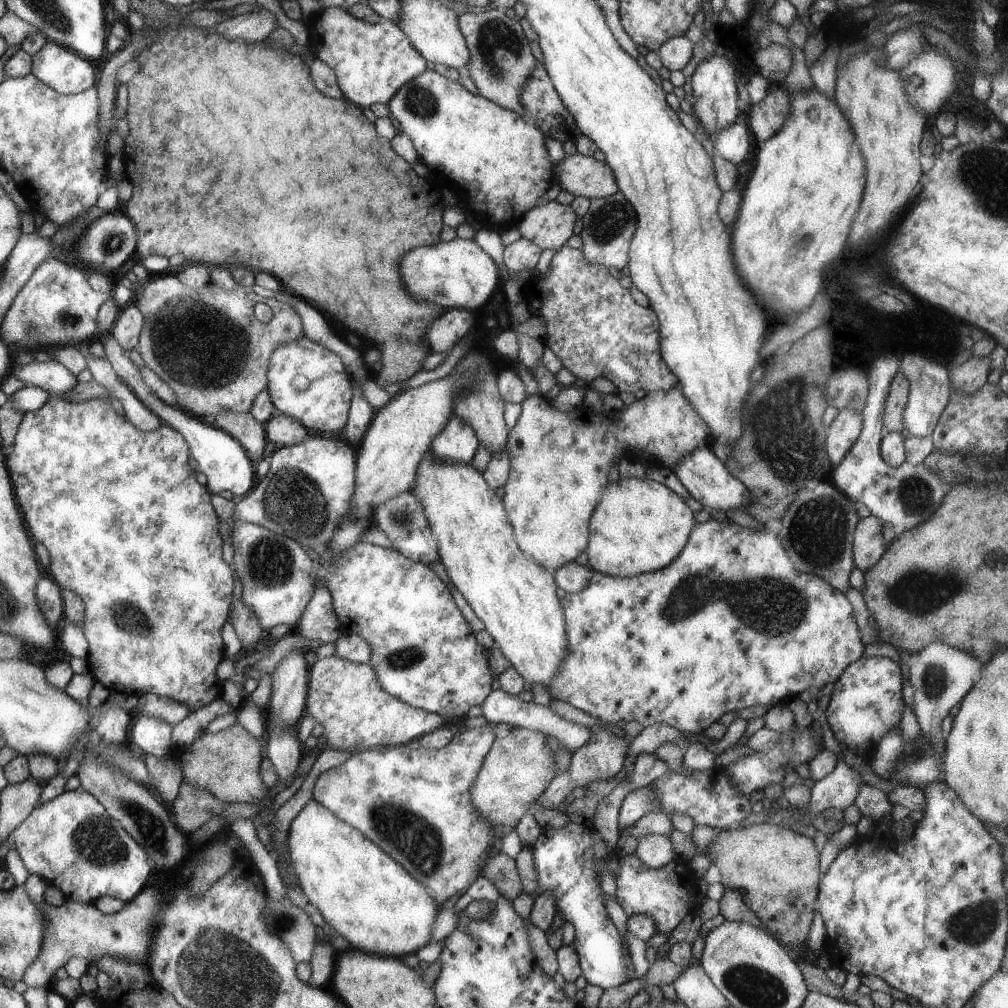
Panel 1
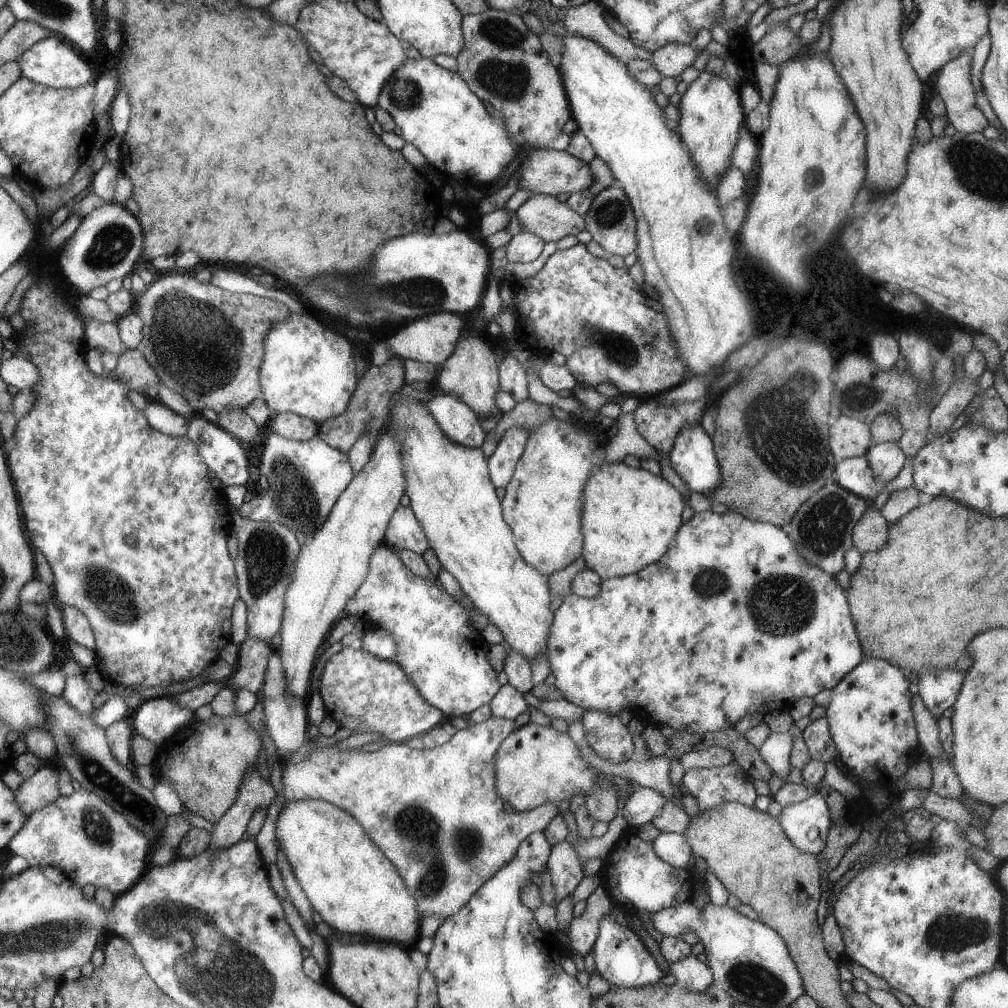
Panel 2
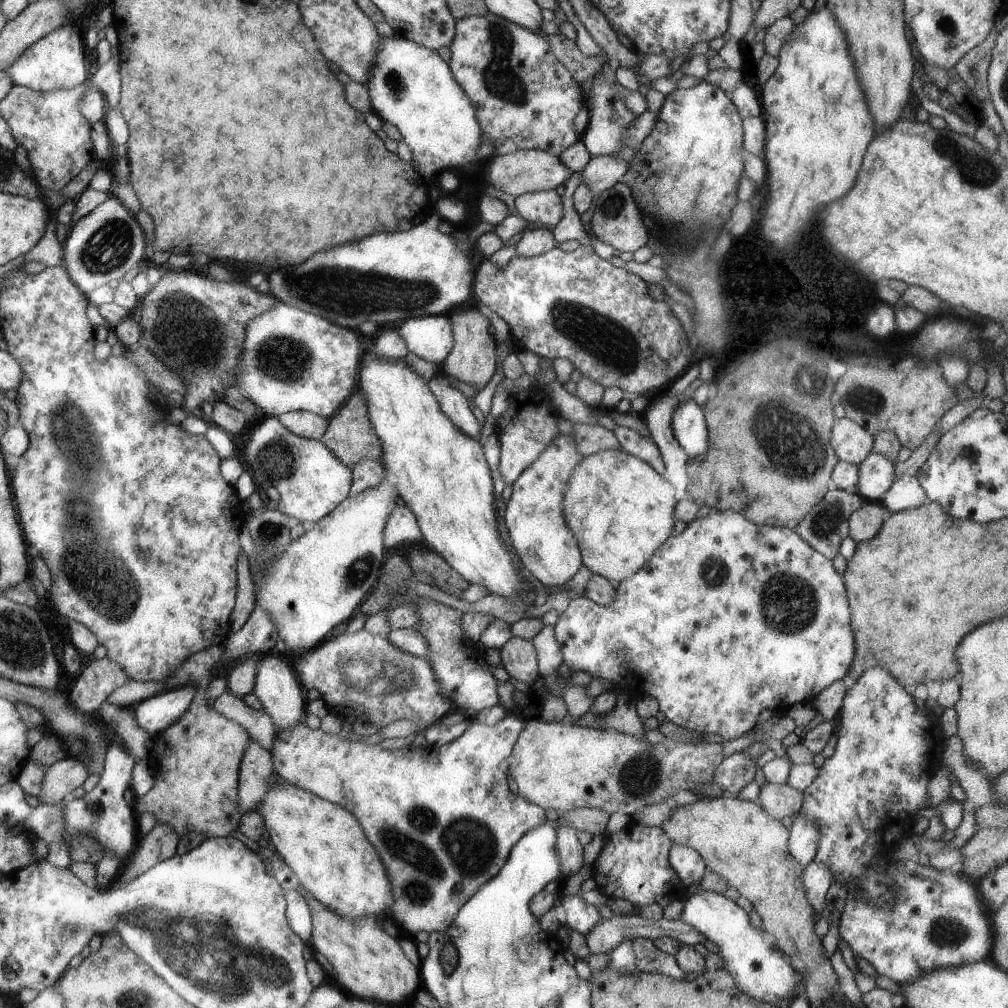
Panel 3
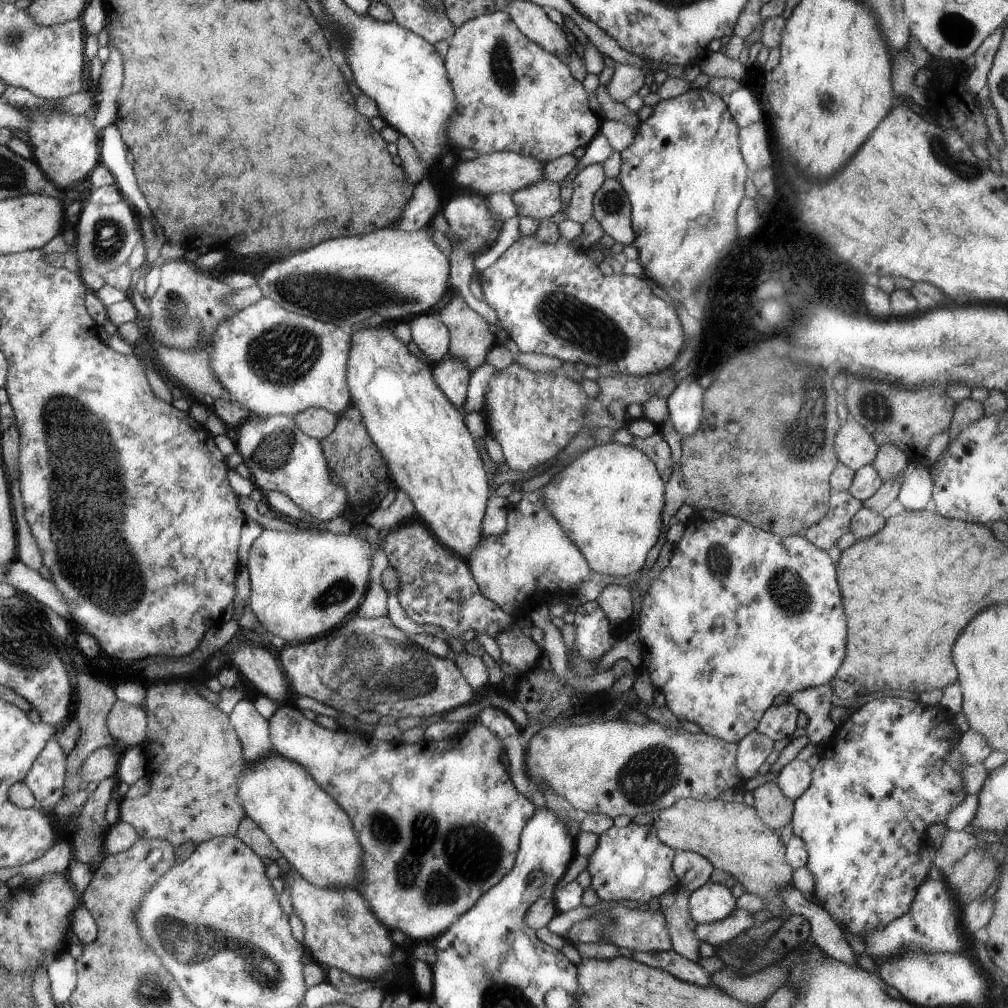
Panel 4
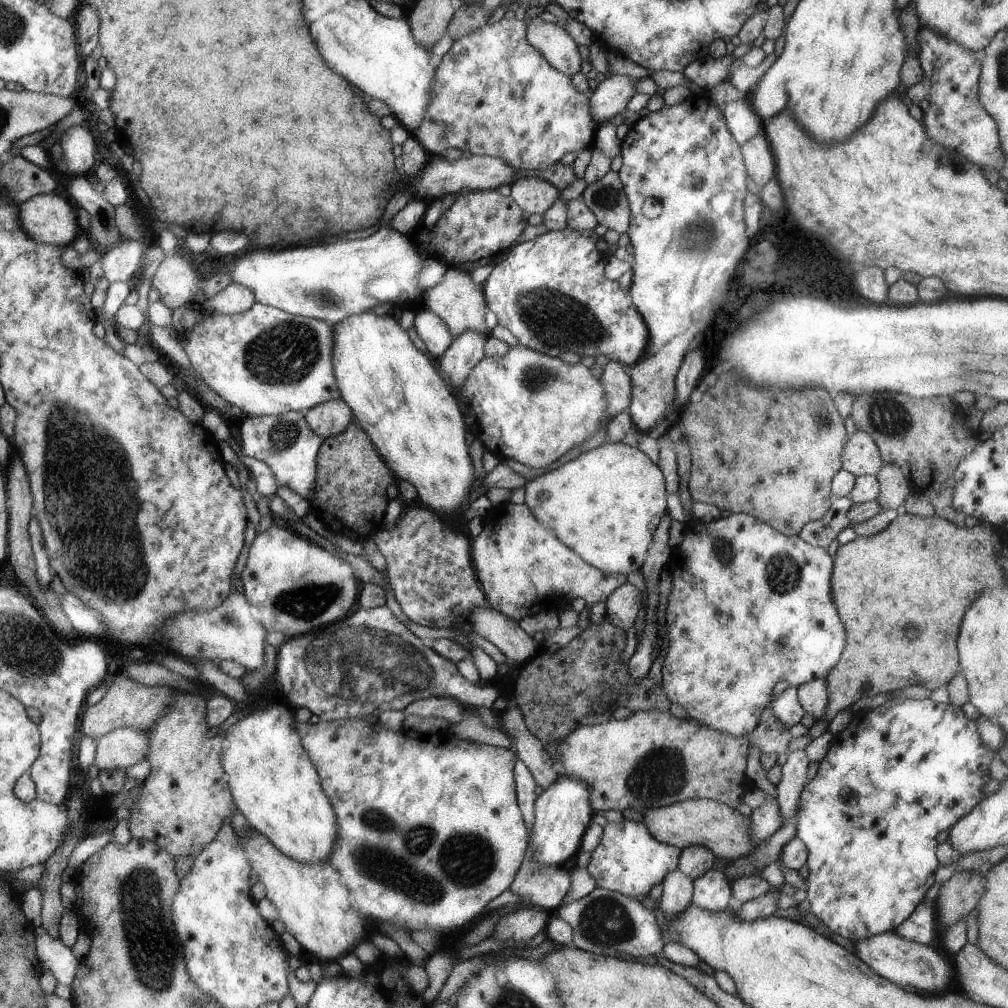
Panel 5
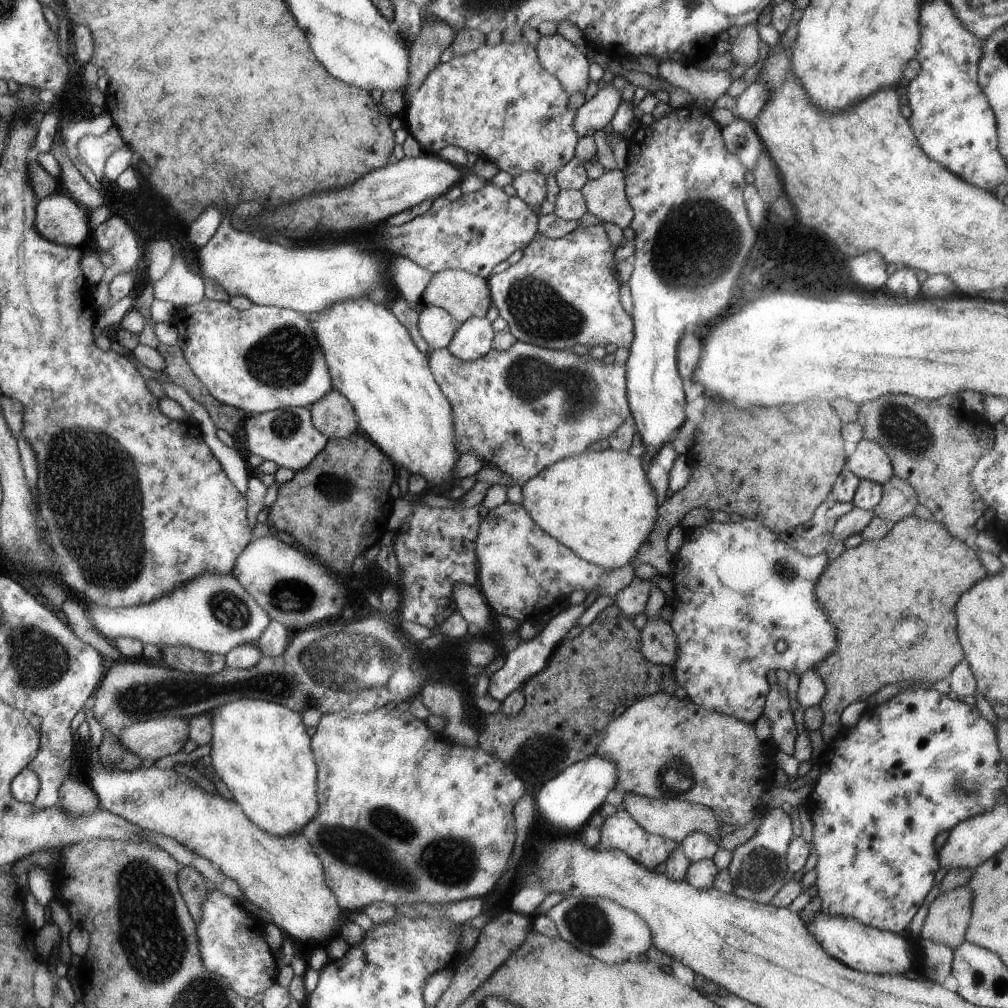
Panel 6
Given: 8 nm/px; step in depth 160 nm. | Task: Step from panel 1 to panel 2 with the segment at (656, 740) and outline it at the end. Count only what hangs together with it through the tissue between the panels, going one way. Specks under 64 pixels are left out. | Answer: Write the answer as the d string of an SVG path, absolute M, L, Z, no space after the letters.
M624 796L618 800L618 814L609 822L609 829L604 835L586 840L569 832L568 840L574 845L581 864L588 858L600 858L605 862L608 861L608 856L614 852L621 839L621 834L628 830L628 824L621 813L628 799Z

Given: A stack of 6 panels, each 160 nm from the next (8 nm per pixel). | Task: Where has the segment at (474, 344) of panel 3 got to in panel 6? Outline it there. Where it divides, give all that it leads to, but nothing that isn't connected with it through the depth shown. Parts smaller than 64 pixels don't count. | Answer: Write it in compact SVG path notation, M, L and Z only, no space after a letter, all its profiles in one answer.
M448 269L433 273L428 286L421 294L424 305L442 307L450 313L456 324L466 323L468 318L485 317L491 301L491 291L487 279L460 269Z

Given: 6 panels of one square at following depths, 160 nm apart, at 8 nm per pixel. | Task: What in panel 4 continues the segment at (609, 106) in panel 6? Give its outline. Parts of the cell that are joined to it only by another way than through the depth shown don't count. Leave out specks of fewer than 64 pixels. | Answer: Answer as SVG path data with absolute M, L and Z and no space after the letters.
M619 64L605 87L613 101L623 103L627 98L636 95L644 84L647 84L645 78L645 72L642 69L627 64Z

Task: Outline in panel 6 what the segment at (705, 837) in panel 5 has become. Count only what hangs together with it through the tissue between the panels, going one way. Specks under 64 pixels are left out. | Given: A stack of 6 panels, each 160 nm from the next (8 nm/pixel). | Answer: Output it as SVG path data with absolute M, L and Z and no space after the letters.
M634 793L623 795L623 809L642 827L653 835L675 840L680 844L683 838L696 831L705 832L708 836L718 840L721 836L717 833L718 828L723 825L717 818L715 812L700 803L680 799L650 798Z

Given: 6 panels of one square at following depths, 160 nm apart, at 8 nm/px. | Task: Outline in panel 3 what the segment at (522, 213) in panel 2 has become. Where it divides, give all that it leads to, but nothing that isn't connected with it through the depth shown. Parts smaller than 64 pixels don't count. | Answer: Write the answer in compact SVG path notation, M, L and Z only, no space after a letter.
M557 190L525 193L516 197L516 210L521 220L554 229L564 218L563 201Z

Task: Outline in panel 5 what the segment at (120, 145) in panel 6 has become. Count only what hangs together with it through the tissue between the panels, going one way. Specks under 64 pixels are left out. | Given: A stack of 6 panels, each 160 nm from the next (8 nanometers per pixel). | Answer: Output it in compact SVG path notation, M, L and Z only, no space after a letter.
M84 126L70 127L68 132L61 135L59 140L63 148L63 161L55 161L55 170L63 171L66 178L86 174L94 164L94 140L84 130Z

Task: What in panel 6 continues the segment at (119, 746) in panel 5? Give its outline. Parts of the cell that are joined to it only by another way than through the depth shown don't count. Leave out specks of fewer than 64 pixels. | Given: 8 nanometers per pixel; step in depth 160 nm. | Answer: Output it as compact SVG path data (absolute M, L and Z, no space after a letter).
M184 717L150 719L123 728L118 736L127 750L140 756L142 760L152 758L152 760L159 761L181 750L186 740L189 739L189 722L190 720Z

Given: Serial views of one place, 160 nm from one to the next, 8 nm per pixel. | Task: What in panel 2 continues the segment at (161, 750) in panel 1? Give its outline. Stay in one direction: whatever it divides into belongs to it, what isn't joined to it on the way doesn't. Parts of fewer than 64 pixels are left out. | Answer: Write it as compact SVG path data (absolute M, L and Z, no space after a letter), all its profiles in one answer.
M171 696L144 700L134 712L132 726L136 734L151 740L158 748L176 732L186 728L195 712L178 704Z

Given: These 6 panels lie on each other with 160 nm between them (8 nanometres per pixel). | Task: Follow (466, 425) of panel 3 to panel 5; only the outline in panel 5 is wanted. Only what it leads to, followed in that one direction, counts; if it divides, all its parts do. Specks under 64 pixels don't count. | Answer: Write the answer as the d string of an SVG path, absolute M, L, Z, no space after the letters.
M464 331L458 335L440 358L443 378L453 387L462 386L474 365L487 355L485 346L490 336L478 331Z

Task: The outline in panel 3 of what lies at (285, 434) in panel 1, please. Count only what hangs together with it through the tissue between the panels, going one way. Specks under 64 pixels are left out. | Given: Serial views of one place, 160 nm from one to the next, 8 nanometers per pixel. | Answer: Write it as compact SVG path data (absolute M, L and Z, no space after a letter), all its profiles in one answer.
M291 411L278 416L278 420L296 436L306 437L307 439L321 440L330 425L330 421L326 417L307 411Z

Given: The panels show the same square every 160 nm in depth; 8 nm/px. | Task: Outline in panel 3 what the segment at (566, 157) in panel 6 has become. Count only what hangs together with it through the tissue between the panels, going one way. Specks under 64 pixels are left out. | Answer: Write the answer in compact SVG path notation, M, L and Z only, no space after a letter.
M489 11L487 16L465 17L458 22L450 52L451 72L475 104L484 137L492 140L495 155L539 149L560 157L566 148L581 140L581 134L574 130L574 118L583 107L581 86L556 59L546 37Z

